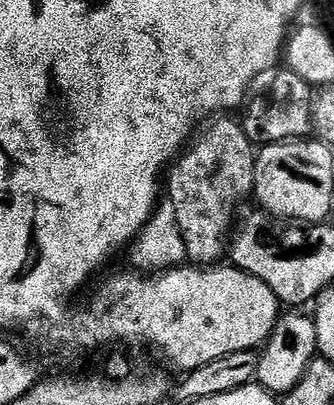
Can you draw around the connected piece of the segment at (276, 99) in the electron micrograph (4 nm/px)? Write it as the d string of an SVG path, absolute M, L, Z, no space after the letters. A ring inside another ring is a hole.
M276 67L271 72L260 74L252 82L252 88L242 106L242 124L246 135L260 147L273 141L307 138L312 124L313 96L313 86L290 68Z

